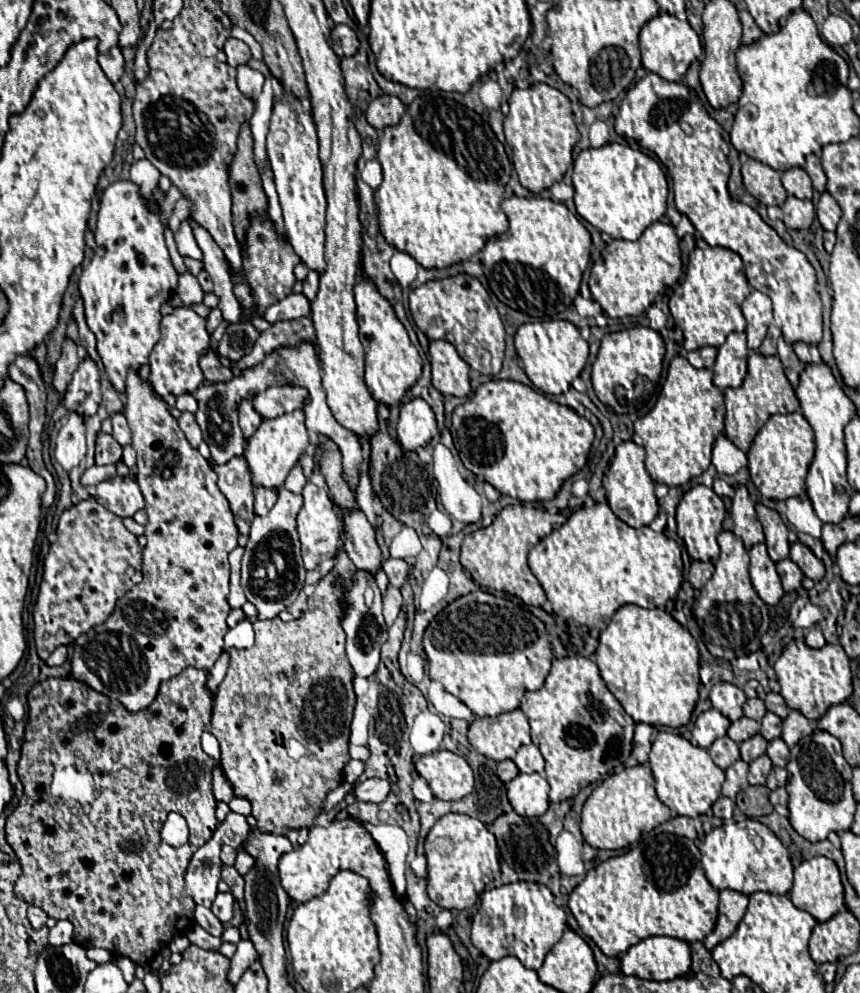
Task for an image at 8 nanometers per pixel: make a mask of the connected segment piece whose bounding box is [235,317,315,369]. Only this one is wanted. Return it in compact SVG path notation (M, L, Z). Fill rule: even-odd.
M299 317L299 319L291 319L291 321L273 323L267 331L261 333L261 337L257 339L253 351L247 353L239 363L235 363L235 367L237 369L253 367L267 353L271 353L271 351L275 351L275 349L279 349L283 345L297 345L303 339L309 339L309 341L315 343L315 329L313 329L311 319Z

